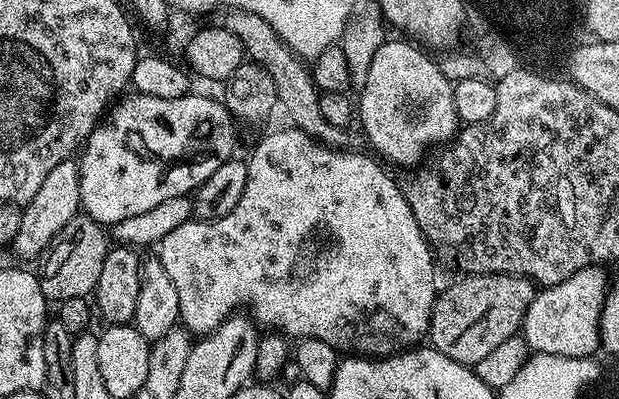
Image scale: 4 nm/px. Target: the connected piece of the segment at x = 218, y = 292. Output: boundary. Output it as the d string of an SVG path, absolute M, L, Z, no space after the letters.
M284 128L267 134L254 147L253 154L247 157L249 166L247 187L243 187L243 196L239 198L235 211L214 221L191 219L187 223L183 223L183 227L175 227L175 231L171 231L171 235L162 239L159 256L163 263L163 271L167 271L168 277L171 278L171 284L175 286L175 292L179 294L180 324L190 334L204 335L218 329L229 317L234 316L240 310L237 309L240 305L249 305L250 311L248 310L248 312L258 326L266 325L269 328L266 330L276 331L289 339L307 337L319 339L345 355L380 359L392 357L402 351L414 348L420 342L417 340L420 337L422 340L428 334L433 303L439 296L439 284L437 285L436 279L433 278L433 253L429 250L430 242L421 232L402 186L397 186L389 178L388 171L390 172L390 170L380 160L372 161L365 153L345 153L349 151L341 147L320 144L302 129Z

